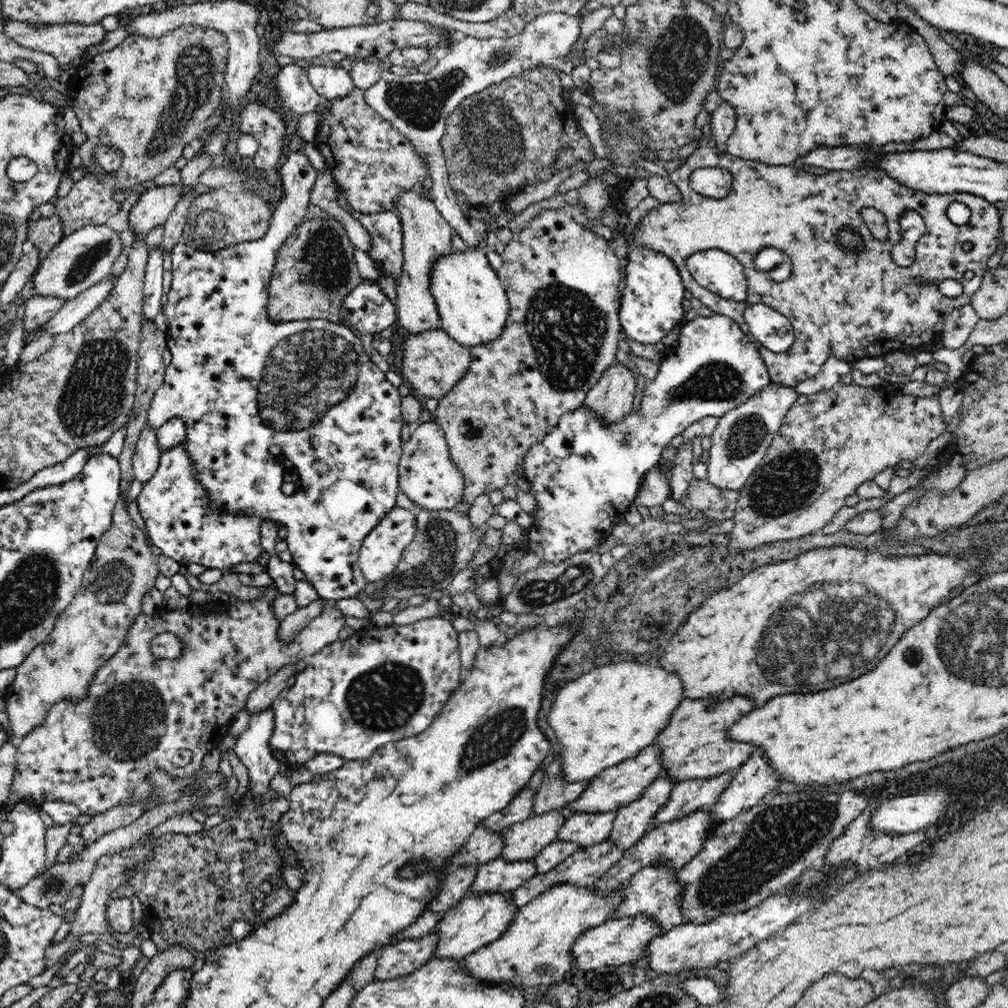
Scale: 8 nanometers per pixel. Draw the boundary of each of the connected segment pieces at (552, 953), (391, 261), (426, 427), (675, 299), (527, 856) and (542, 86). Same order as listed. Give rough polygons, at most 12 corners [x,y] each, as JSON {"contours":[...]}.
{"contours":[[[554,885],[458,959],[488,985],[550,985],[624,888]],[[395,211],[350,213],[372,235],[383,276],[400,277],[403,228]],[[442,427],[403,442],[399,490],[420,510],[452,510],[462,475]],[[662,253],[628,257],[619,321],[658,344],[686,321],[687,289]],[[551,810],[502,833],[500,857],[532,861],[565,821]],[[551,66],[466,97],[451,188],[489,207],[595,159]]]}

